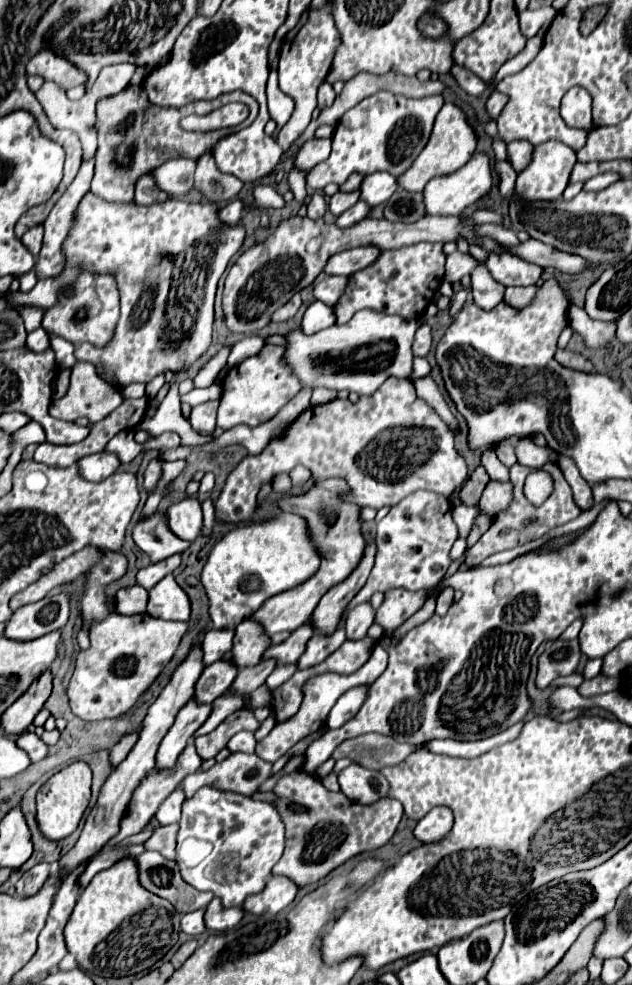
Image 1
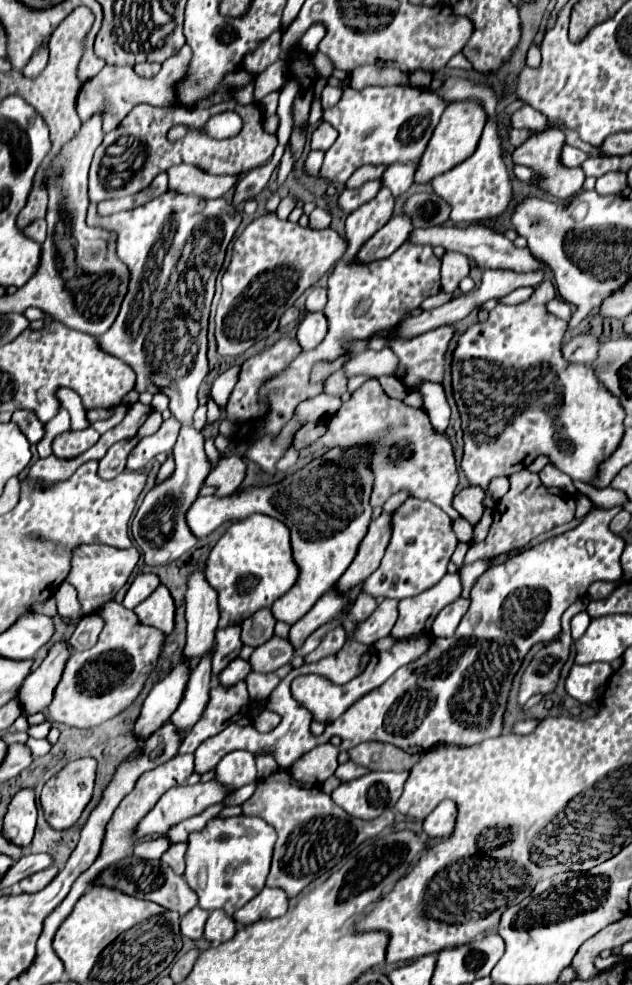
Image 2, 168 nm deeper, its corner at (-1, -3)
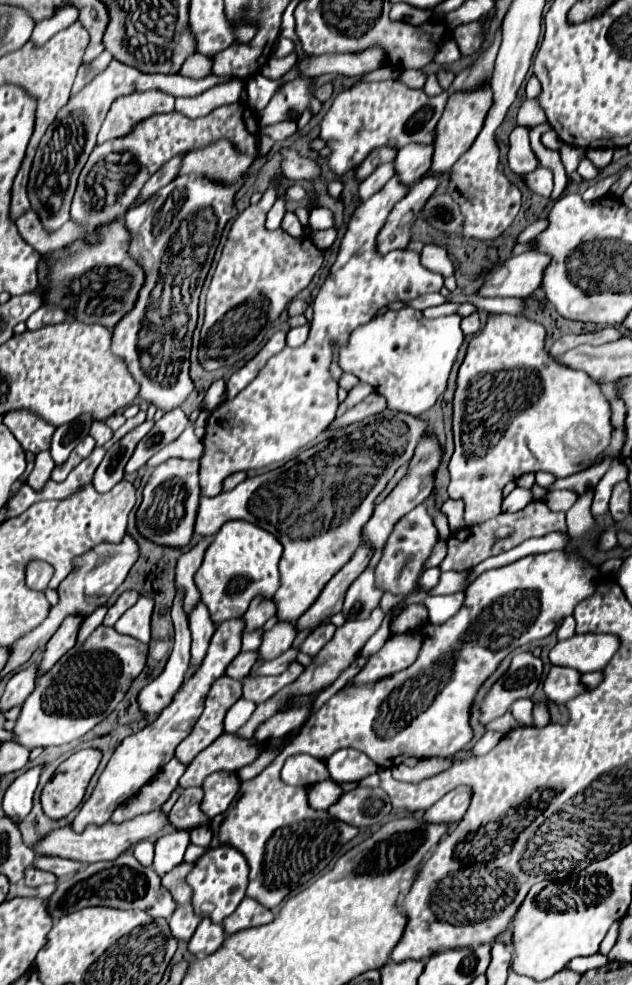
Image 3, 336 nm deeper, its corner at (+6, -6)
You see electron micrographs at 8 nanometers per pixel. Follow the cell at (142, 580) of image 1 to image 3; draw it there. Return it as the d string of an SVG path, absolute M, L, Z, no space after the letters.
M135 589L125 591L125 593L115 601L115 605L109 607L109 611L107 611L105 619L103 619L103 625L113 625L113 623L117 623L117 619L119 619L129 607L133 607L133 605L137 603L137 599L139 599L139 593L137 593Z

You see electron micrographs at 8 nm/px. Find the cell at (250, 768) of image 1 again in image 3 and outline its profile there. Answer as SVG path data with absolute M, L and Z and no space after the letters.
M157 809L157 811L151 811L151 815L139 815L137 819L131 819L129 823L111 823L109 821L101 827L89 825L81 835L71 831L71 827L65 827L65 829L51 831L35 847L35 851L39 855L59 855L59 857L75 859L75 861L81 861L81 863L87 863L87 865L97 863L97 861L111 861L111 859L117 859L127 849L131 849L133 845L137 845L139 841L145 841L145 839L161 833L165 825L169 825L169 813L165 813L163 809Z

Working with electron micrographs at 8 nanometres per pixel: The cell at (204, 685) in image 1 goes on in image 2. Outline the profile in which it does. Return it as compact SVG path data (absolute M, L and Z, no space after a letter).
M236 658L232 660L232 664L228 664L228 668L224 668L224 672L220 672L220 684L228 686L228 684L236 684L240 680L246 680L246 676L252 672L250 668L250 662L248 660L242 660L242 658Z

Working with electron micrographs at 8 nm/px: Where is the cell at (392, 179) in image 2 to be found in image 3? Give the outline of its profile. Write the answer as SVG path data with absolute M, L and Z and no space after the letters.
M407 145L407 147L403 147L397 153L397 159L393 161L395 175L401 177L403 185L415 183L417 179L421 179L429 171L431 155L433 155L431 145Z

